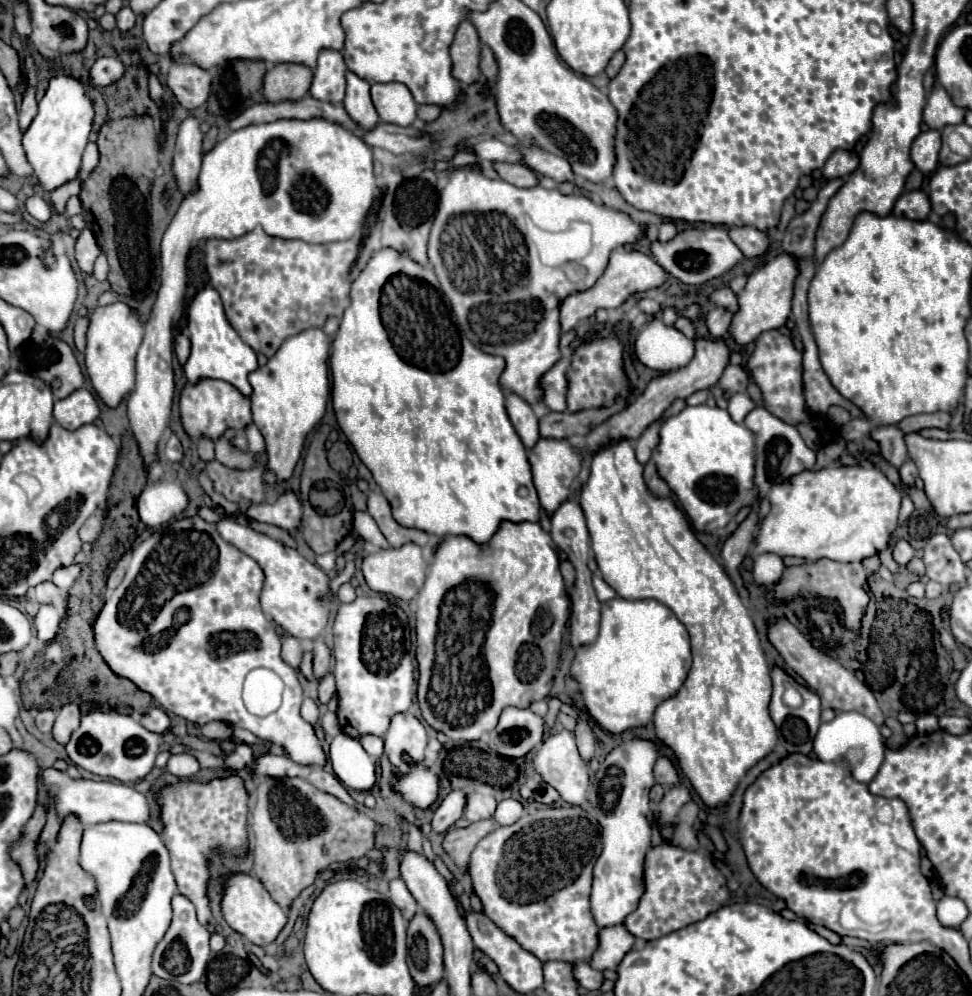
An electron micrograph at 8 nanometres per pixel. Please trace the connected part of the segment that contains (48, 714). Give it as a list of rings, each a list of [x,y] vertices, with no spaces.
[[[45,709],[45,711],[39,711],[37,717],[35,717],[35,725],[39,727],[41,733],[51,733],[53,729],[53,721],[55,721],[55,713]]]

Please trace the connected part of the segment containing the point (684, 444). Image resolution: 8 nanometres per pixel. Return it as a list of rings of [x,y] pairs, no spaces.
[[[695,405],[685,407],[681,413],[663,421],[659,431],[659,445],[655,447],[651,461],[657,465],[659,477],[667,481],[669,489],[675,493],[679,507],[687,513],[693,529],[705,533],[725,527],[741,507],[749,505],[755,497],[755,435],[745,427],[735,423],[725,409]]]

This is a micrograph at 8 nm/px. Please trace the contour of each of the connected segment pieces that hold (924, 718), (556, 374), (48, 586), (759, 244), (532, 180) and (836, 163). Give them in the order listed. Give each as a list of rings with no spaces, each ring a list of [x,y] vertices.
[[[931,714],[919,715],[915,721],[918,733],[933,733],[939,729],[938,718]]]
[[[563,357],[547,375],[543,375],[541,383],[543,383],[543,391],[545,391],[545,405],[551,411],[565,411],[567,403],[565,403],[565,391],[567,391],[567,373],[569,367],[569,357]]]
[[[51,581],[39,583],[31,591],[31,595],[37,599],[37,603],[51,603],[57,609],[65,609],[65,603],[67,603],[67,593],[65,591],[59,591]]]
[[[731,227],[729,237],[741,249],[741,253],[745,257],[759,257],[759,255],[767,253],[767,249],[771,245],[767,233],[757,231],[753,227]]]
[[[495,161],[493,169],[497,171],[497,175],[501,175],[503,181],[507,181],[515,187],[535,187],[539,183],[537,175],[529,167],[525,167],[523,163],[499,163],[499,161]]]
[[[835,151],[831,153],[831,157],[827,159],[825,167],[823,167],[823,175],[825,179],[835,179],[835,177],[847,177],[849,173],[853,173],[859,167],[859,157],[853,151]]]

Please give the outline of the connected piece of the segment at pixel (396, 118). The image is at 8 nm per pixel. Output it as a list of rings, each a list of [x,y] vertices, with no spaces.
[[[373,83],[371,97],[381,121],[401,127],[417,123],[417,103],[403,83]]]

